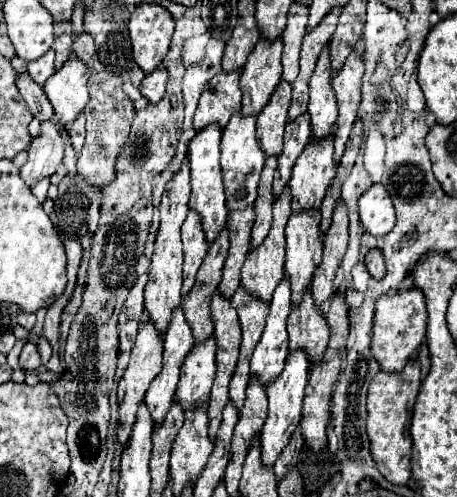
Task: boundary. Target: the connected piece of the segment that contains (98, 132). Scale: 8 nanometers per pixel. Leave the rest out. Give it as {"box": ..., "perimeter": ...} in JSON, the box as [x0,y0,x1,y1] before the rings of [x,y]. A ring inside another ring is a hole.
{"box":[73,32,135,188],"perimeter":[[[87,32],[79,34],[73,42],[73,52],[79,60],[83,60],[91,68],[91,76],[89,76],[91,98],[83,110],[85,118],[87,118],[87,138],[85,138],[83,152],[77,160],[77,168],[79,168],[81,176],[85,178],[85,182],[101,188],[115,178],[115,160],[129,136],[129,128],[131,128],[135,110],[133,110],[133,102],[127,98],[127,94],[121,88],[123,80],[119,76],[115,76],[113,72],[109,72],[99,62],[91,34],[87,34]]]}

